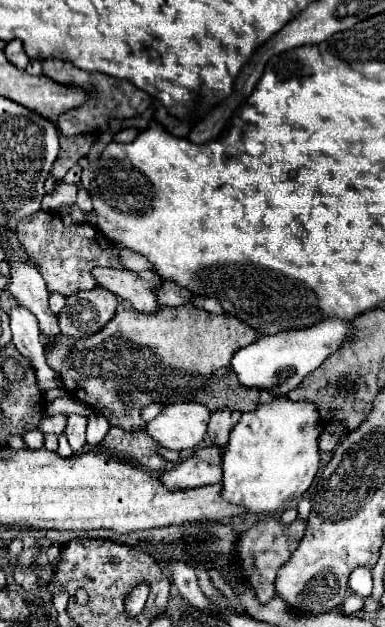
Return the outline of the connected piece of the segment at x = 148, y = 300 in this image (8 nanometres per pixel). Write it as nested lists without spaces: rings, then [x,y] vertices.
[[[95,268],[93,272],[99,286],[111,290],[117,298],[127,300],[141,314],[153,316],[161,304],[157,302],[155,288],[161,284],[159,276],[151,270],[131,272],[131,270],[115,270],[115,268]]]

